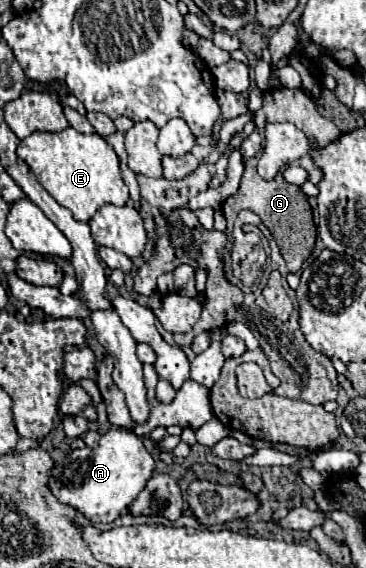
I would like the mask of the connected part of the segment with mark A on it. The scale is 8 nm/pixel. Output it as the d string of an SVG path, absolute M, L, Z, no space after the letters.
M111 427L101 435L97 449L75 449L63 461L55 463L49 487L55 497L85 513L91 523L111 523L129 509L131 501L145 489L155 471L155 459L143 445L143 439L133 429Z

